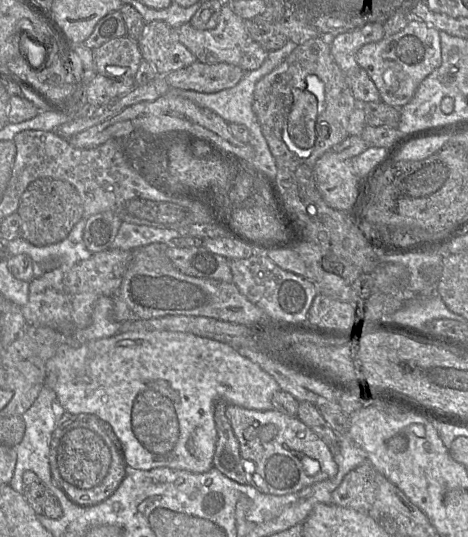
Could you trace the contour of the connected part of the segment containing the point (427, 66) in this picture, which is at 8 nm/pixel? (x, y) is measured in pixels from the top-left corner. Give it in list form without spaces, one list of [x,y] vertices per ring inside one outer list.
[[[414,17],[400,32],[362,46],[356,53],[356,61],[375,83],[381,101],[401,108],[412,100],[420,83],[440,67],[440,31]]]

